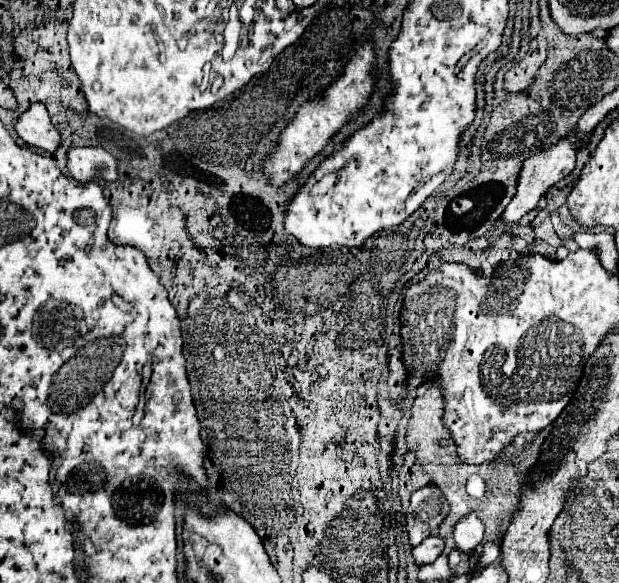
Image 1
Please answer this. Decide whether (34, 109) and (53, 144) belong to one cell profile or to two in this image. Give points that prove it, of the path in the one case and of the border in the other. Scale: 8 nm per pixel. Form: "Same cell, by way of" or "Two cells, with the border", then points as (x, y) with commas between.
Same cell, by way of (49, 144)

